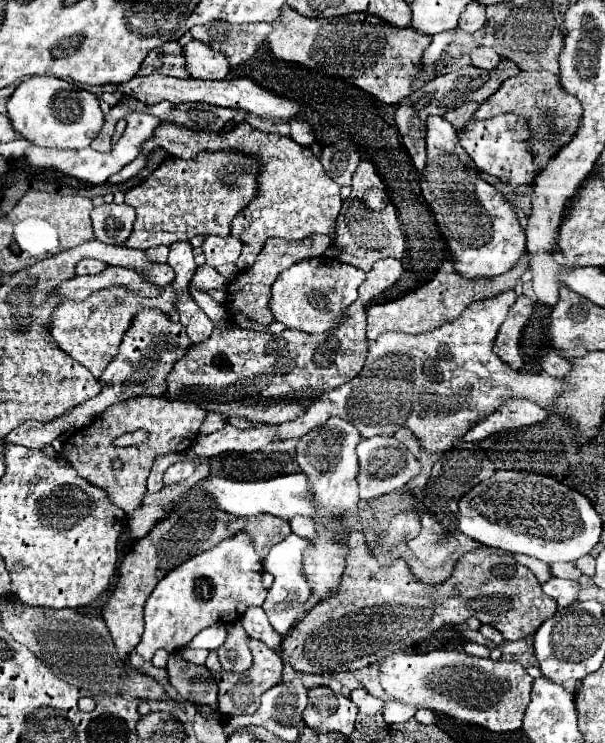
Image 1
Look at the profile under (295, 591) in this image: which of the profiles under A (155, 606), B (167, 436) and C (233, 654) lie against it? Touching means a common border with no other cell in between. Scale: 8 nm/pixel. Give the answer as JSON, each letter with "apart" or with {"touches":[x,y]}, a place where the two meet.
{"A":{"touches":[265,597]},"B":"apart","C":"apart"}

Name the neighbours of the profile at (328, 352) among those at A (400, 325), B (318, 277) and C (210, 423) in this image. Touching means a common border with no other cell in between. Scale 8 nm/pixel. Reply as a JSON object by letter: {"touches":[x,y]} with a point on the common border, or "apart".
{"A":{"touches":[366,324]},"B":{"touches":[340,319]},"C":{"touches":[217,414]}}

